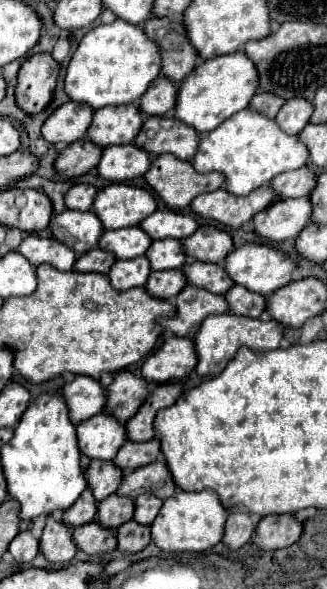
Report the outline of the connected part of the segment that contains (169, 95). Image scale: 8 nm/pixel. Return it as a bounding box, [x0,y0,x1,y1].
[139,75,177,117]

